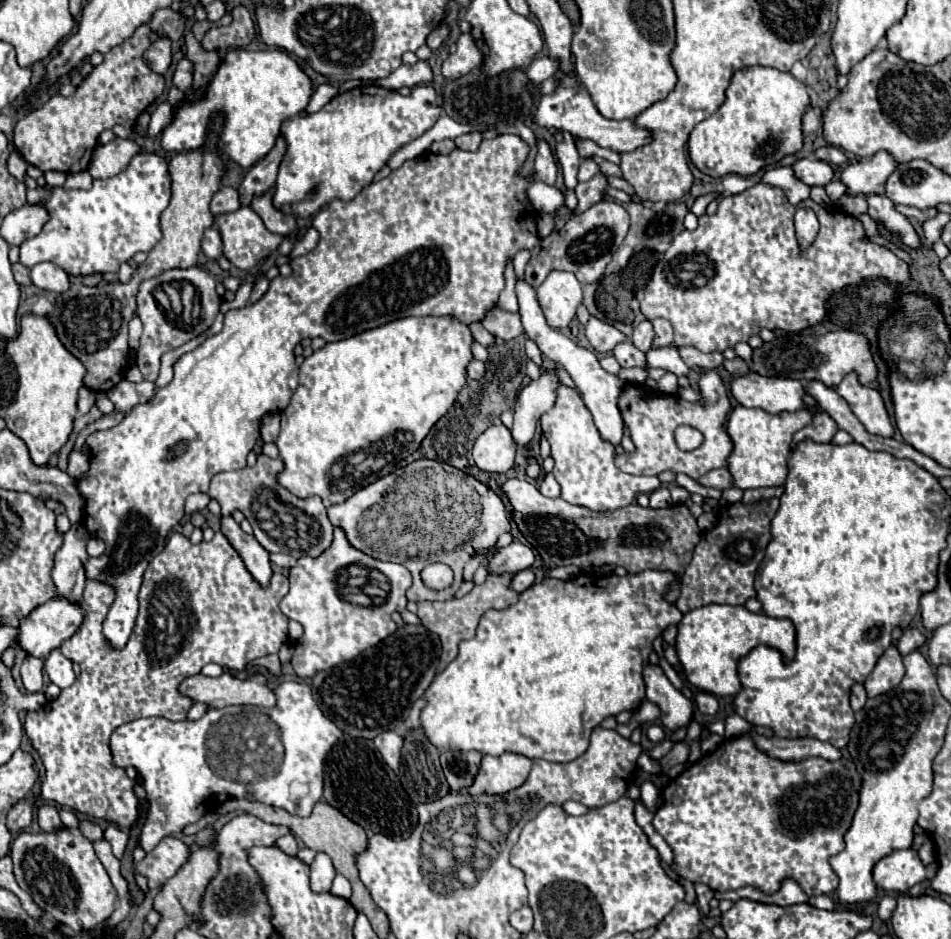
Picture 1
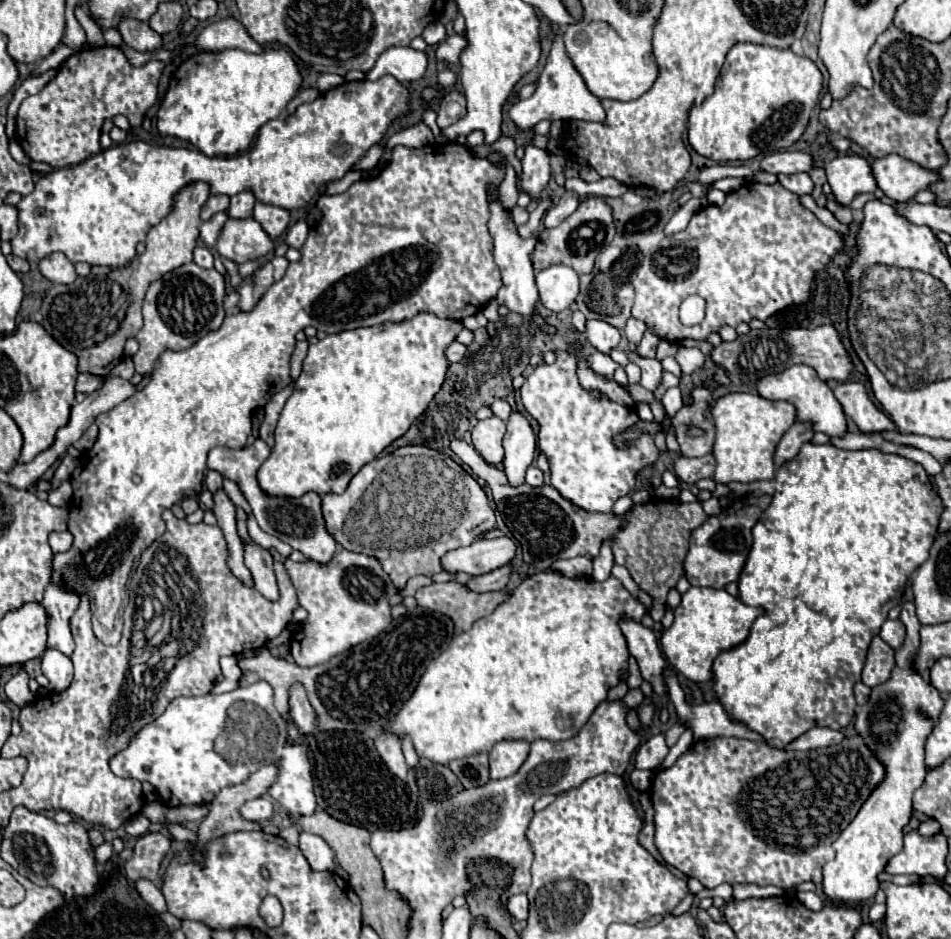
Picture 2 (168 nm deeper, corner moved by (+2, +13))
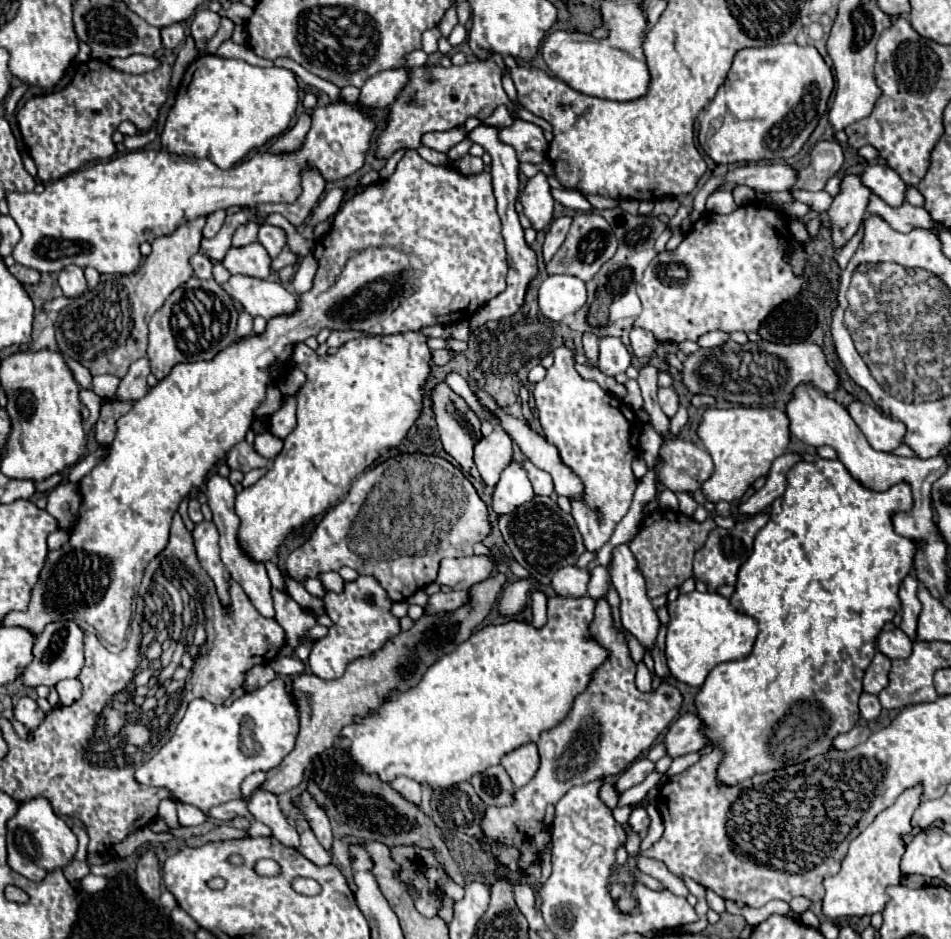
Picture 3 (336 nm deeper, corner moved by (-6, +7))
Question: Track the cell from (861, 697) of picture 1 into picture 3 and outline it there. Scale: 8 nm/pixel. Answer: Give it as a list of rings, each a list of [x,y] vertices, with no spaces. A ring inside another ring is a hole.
[[[864,692],[860,696],[860,716],[864,720],[874,720],[874,718],[878,718],[880,712],[882,712],[882,704],[880,704],[878,696]]]

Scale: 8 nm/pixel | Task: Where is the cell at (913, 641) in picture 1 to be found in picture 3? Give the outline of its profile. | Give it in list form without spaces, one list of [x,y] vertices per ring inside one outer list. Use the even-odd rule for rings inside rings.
[[[894,628],[890,632],[880,632],[876,646],[890,660],[908,658],[912,654],[912,640],[900,628]]]

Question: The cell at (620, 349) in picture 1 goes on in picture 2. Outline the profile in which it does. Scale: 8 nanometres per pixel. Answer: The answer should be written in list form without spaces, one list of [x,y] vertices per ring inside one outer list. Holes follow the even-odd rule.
[[[630,352],[628,358],[630,358],[630,362],[638,364],[642,368],[640,384],[646,390],[654,392],[660,386],[660,382],[662,382],[662,366],[660,366],[660,362],[656,358],[638,358],[636,352]]]

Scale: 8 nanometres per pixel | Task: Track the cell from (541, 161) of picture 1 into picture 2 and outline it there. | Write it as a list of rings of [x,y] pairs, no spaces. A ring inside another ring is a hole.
[[[526,146],[526,154],[522,158],[522,176],[520,176],[520,188],[530,196],[530,200],[540,200],[542,192],[546,190],[550,180],[550,156],[548,152]]]

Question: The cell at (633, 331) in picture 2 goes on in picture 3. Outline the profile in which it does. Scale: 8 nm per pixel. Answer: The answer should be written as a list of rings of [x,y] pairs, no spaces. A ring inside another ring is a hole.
[[[634,328],[630,332],[630,346],[632,346],[632,354],[634,356],[646,358],[646,356],[654,354],[654,350],[658,346],[658,340],[654,340],[652,332],[646,332],[642,328]]]

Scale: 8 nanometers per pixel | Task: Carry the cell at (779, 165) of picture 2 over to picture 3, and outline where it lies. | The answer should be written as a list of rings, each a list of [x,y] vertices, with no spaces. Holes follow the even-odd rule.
[[[750,164],[740,166],[726,174],[726,182],[720,188],[732,190],[738,184],[750,186],[760,192],[790,190],[798,178],[798,172],[790,164]]]

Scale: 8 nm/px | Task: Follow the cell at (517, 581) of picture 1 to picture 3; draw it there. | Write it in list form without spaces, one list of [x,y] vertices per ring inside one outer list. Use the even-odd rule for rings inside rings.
[[[450,590],[450,592],[438,592],[434,596],[430,596],[428,614],[436,614],[436,612],[450,612],[456,610],[464,604],[470,602],[470,592],[468,590]]]

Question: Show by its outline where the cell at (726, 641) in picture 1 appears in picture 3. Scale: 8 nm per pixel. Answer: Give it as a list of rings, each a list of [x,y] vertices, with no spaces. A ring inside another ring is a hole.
[[[690,592],[690,594],[682,594],[678,596],[676,602],[672,602],[668,606],[670,612],[670,624],[668,624],[668,636],[666,636],[666,660],[668,660],[668,668],[670,674],[678,680],[684,682],[688,686],[702,686],[706,676],[710,674],[710,670],[722,662],[730,662],[730,660],[740,660],[746,658],[752,652],[754,640],[758,636],[758,624],[754,618],[736,612],[730,604],[728,598],[720,596],[720,594],[710,594],[710,592]]]

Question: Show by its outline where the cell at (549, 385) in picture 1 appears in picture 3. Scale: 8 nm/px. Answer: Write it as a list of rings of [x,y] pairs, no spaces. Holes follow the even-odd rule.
[[[512,460],[504,468],[496,484],[496,490],[492,494],[492,508],[496,510],[496,514],[508,514],[532,498],[534,492],[532,492],[528,472],[524,470],[524,462]]]

